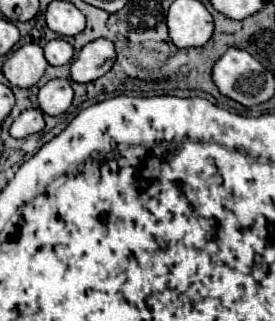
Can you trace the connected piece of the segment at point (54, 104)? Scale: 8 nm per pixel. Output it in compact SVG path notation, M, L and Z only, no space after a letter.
M52 79L38 91L38 105L48 115L64 113L74 99L74 91L68 79Z

